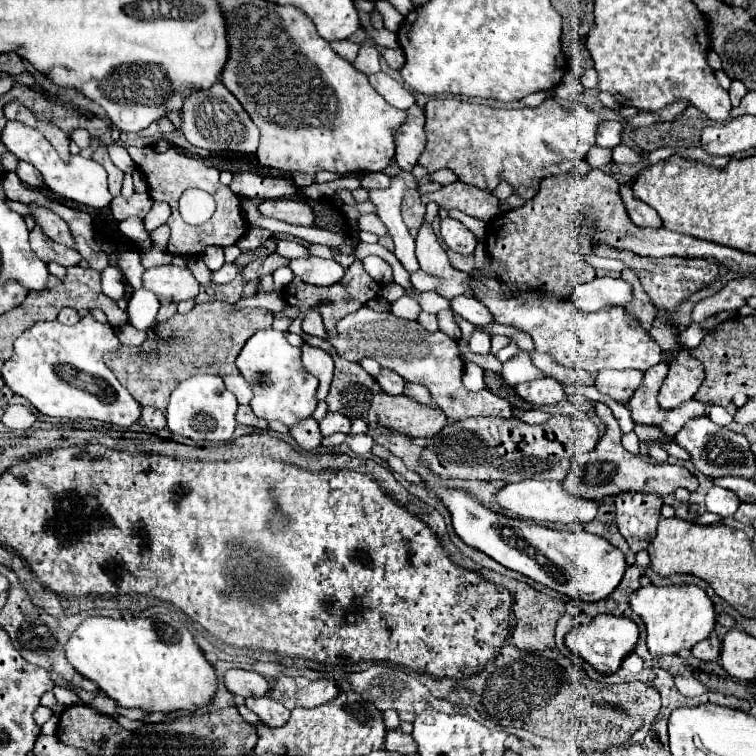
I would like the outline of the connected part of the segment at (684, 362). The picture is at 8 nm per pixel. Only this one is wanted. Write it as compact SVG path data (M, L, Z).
M687 350L669 364L669 374L657 394L657 402L663 410L673 410L691 400L703 382L703 366Z

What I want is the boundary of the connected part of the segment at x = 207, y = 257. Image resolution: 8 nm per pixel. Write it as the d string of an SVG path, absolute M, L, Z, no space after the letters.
M209 246L209 248L203 252L201 260L207 264L209 270L219 270L219 268L225 264L225 260L223 260L223 248Z

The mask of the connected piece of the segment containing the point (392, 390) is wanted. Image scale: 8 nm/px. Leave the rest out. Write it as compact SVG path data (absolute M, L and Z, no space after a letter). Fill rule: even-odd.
M383 370L377 378L375 378L377 382L379 382L379 386L387 392L387 394L391 394L391 396L397 396L397 394L403 394L403 388L405 388L405 380L401 378L401 376L397 376L397 374L393 374L391 370Z

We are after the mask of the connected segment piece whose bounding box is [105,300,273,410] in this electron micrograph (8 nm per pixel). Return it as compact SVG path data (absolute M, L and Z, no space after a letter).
M211 300L195 304L187 314L175 314L163 324L155 324L143 344L119 346L113 354L105 354L107 366L113 370L117 380L131 392L141 406L153 406L165 410L173 388L195 374L229 376L239 374L235 358L243 344L259 330L271 328L273 314L263 308L231 310L231 304Z

